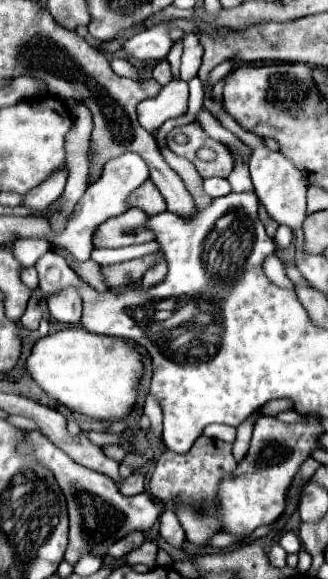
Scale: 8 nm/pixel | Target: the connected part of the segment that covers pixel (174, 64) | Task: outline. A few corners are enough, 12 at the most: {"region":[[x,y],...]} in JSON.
{"region":[[175,41],[167,61],[173,77],[179,77],[181,41]]}

